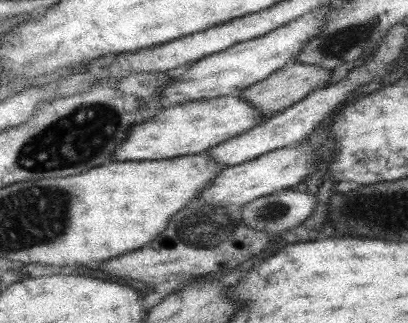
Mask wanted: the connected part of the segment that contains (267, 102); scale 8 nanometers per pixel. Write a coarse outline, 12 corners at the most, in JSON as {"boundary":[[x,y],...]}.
{"boundary":[[290,62],[242,91],[270,118],[324,83],[330,68]]}

